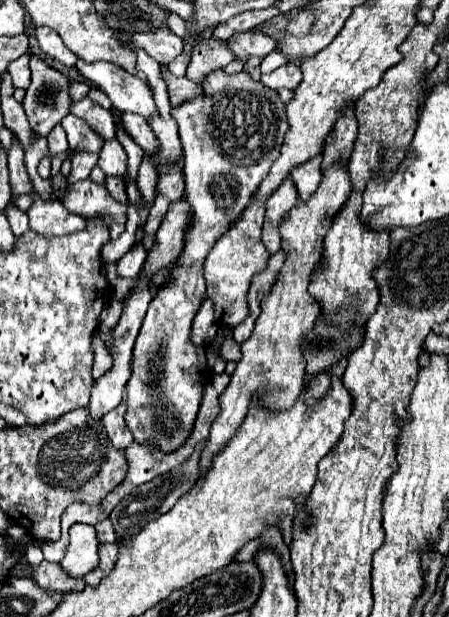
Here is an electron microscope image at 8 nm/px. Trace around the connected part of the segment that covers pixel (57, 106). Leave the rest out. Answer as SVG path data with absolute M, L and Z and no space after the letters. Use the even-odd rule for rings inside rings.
M30 54L30 70L31 70L31 83L30 88L26 90L24 96L24 110L28 116L28 122L32 126L32 130L36 134L48 136L48 132L60 124L60 120L64 116L70 114L70 96L68 96L68 78L64 74L60 74L58 70L50 68L43 60L40 60L36 54Z

